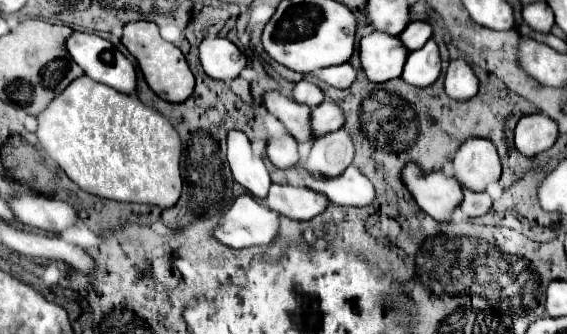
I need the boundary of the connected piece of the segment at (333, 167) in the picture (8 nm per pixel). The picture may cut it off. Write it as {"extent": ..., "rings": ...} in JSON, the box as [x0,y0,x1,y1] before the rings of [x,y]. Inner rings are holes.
{"extent":[305,128,355,178],"rings":[[[339,128],[313,142],[305,168],[307,172],[319,178],[335,178],[341,176],[343,170],[347,170],[353,156],[355,156],[353,138],[345,128]]]}

